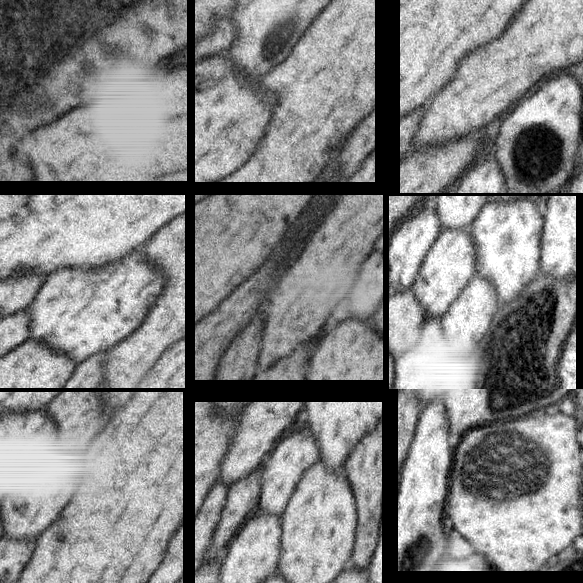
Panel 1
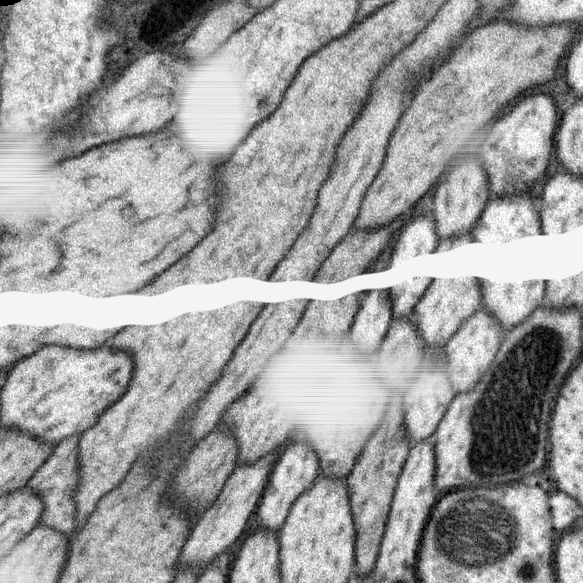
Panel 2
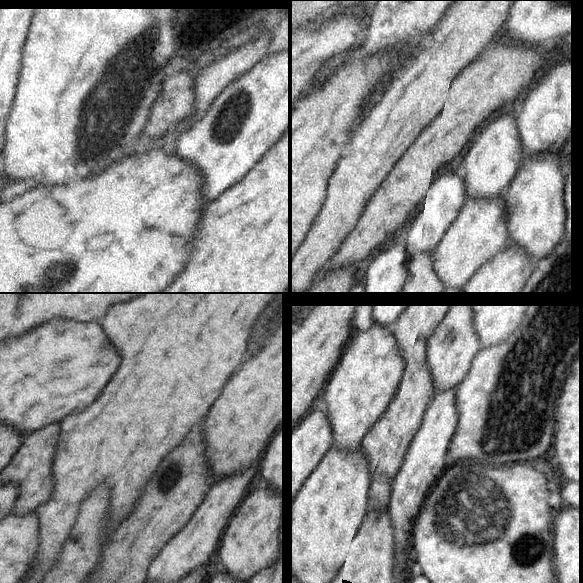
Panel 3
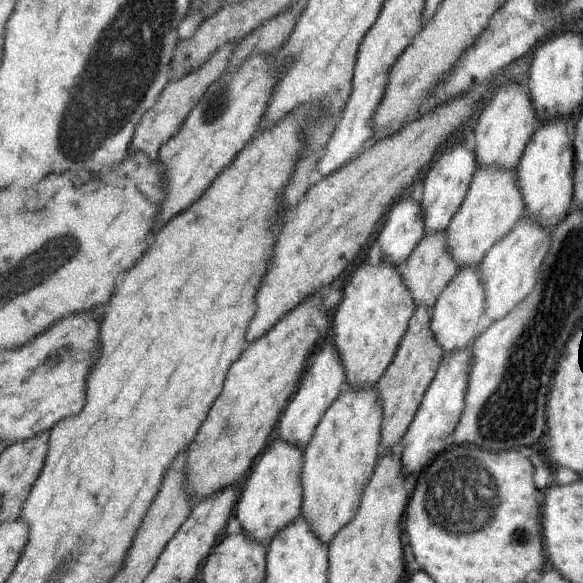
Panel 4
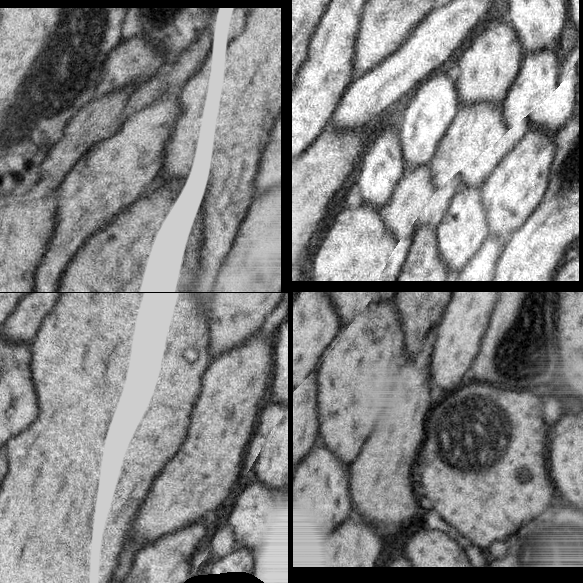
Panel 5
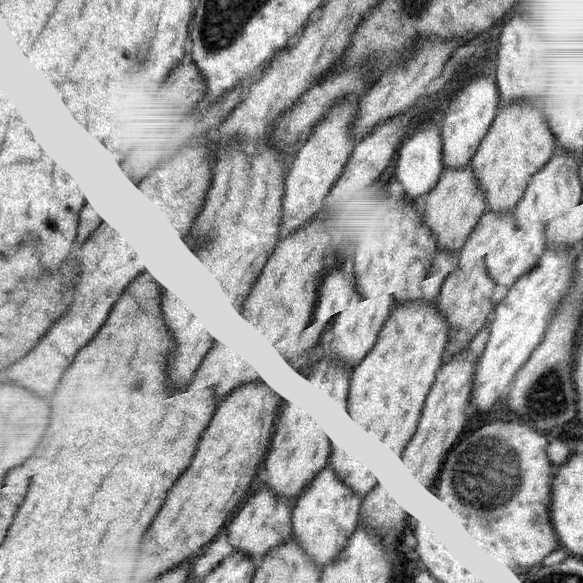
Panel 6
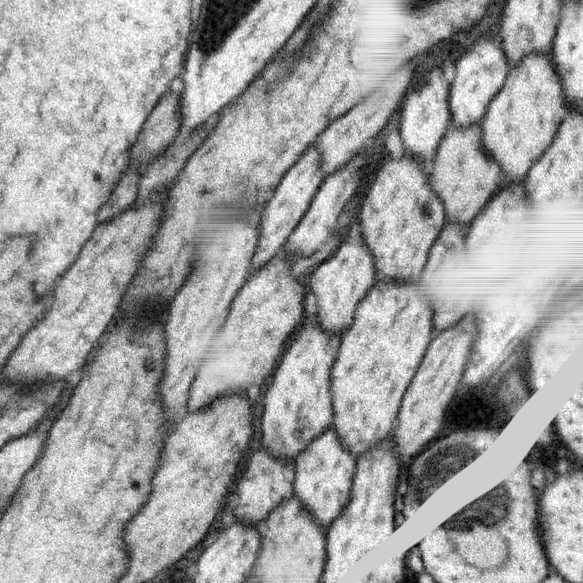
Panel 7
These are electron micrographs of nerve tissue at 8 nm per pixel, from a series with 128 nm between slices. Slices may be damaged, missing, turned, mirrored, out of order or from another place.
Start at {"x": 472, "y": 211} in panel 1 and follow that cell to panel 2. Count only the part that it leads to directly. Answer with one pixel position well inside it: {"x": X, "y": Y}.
{"x": 461, "y": 196}

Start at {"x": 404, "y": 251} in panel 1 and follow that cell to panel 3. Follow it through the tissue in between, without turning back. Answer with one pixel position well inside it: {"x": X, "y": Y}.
{"x": 435, "y": 210}

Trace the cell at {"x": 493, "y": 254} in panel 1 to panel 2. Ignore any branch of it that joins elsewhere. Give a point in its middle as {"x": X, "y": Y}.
{"x": 507, "y": 234}

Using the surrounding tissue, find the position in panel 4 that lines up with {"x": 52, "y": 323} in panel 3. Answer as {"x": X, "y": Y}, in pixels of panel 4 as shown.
{"x": 53, "y": 309}

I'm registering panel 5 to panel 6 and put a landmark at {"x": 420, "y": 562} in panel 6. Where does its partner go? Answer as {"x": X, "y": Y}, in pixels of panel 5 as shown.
{"x": 427, "y": 503}

